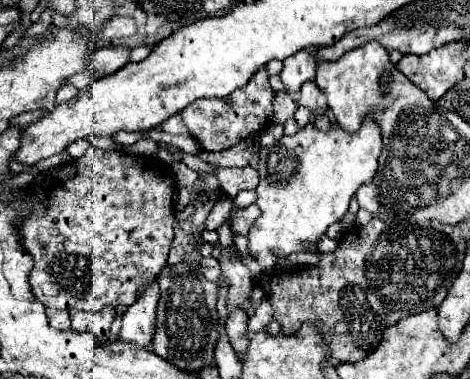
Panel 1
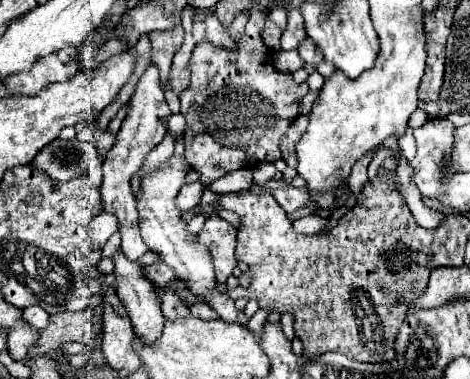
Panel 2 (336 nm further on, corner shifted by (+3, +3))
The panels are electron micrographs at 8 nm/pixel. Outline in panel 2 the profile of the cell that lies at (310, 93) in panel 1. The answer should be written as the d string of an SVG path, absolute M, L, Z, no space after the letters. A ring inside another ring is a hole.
M306 38L306 40L298 46L298 52L300 52L302 60L304 60L306 64L312 64L312 66L316 66L316 64L324 58L324 56L320 54L318 44L316 44L312 38Z

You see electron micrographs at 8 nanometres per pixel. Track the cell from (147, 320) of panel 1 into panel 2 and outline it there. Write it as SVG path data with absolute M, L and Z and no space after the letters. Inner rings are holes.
M150 64L144 72L144 76L140 78L136 92L130 98L130 110L126 120L122 122L122 128L116 136L116 144L112 146L112 150L108 152L106 160L104 160L104 180L102 180L102 204L104 210L114 214L120 222L120 236L122 236L122 252L130 258L130 260L138 260L148 246L144 244L142 236L140 236L140 228L138 228L138 210L136 210L136 198L132 194L130 188L130 178L132 174L136 174L146 158L146 154L162 142L164 134L166 134L166 124L170 118L170 108L164 100L164 92L160 86L160 70L156 64Z

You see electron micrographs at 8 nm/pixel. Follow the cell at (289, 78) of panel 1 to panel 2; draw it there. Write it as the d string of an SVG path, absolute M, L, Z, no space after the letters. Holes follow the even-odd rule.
M298 10L288 12L288 28L282 34L282 50L292 50L298 48L300 42L306 38L306 30L304 30L304 18Z

